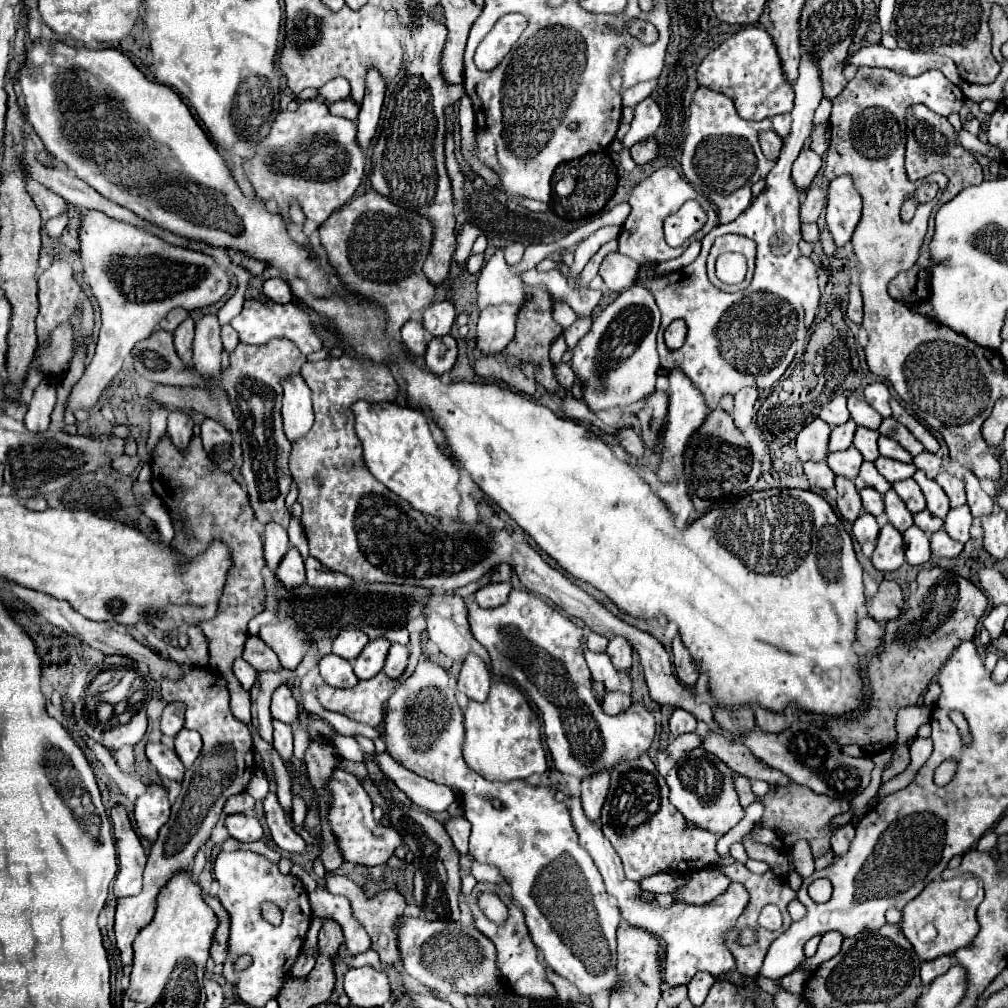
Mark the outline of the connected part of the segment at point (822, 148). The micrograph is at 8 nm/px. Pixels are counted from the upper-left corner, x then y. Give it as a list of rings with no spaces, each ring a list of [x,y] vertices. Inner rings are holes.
[[[829,124],[817,126],[811,132],[811,150],[815,150],[817,154],[825,154],[829,146]]]

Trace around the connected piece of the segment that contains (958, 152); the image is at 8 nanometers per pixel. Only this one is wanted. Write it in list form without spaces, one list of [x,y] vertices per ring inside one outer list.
[[[915,104],[907,108],[907,152],[905,152],[905,170],[907,178],[919,180],[933,172],[943,172],[949,178],[949,184],[945,188],[945,202],[949,202],[953,196],[957,196],[963,188],[981,184],[983,172],[975,156],[967,150],[963,150],[957,144],[957,134],[953,126],[947,122],[947,118],[931,112],[923,104]]]

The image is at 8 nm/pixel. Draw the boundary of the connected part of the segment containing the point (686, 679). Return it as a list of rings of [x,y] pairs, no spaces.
[[[679,634],[675,636],[671,648],[673,648],[673,666],[675,666],[675,672],[677,672],[679,680],[681,680],[685,686],[691,688],[691,686],[697,682],[697,678],[699,678],[699,664],[691,658],[691,654],[689,654],[689,650],[683,646]]]

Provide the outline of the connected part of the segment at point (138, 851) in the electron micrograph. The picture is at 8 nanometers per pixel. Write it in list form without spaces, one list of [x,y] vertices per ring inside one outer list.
[[[123,806],[111,808],[111,822],[113,822],[113,836],[117,844],[117,860],[119,870],[115,876],[115,896],[133,896],[141,892],[141,874],[145,868],[145,850],[135,834],[131,820]]]

